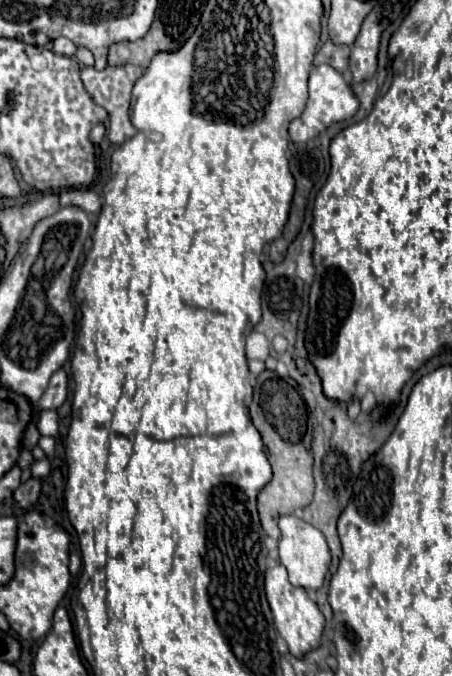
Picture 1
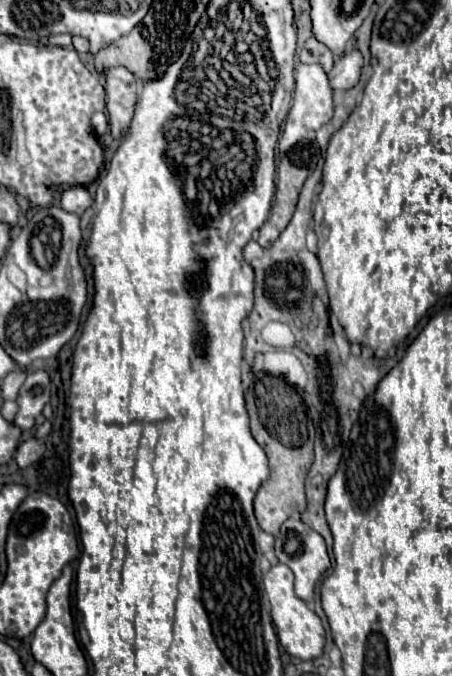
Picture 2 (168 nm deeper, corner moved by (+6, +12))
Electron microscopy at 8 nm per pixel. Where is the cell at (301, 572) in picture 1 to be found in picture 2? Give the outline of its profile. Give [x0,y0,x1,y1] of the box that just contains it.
[276,518,330,600]

